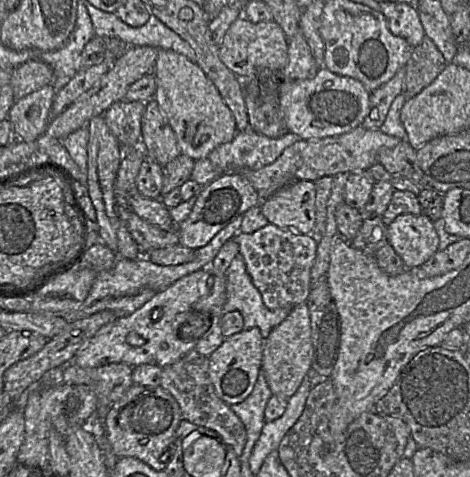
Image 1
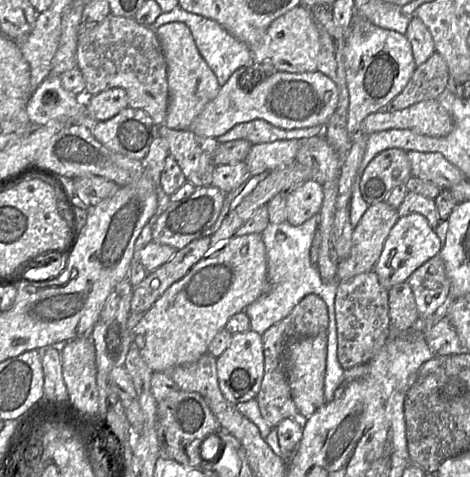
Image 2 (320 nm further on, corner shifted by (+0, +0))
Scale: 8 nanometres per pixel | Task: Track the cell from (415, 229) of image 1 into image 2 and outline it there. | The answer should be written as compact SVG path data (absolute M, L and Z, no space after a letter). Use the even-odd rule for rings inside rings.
M418 213L399 217L385 240L381 255L374 267L380 284L387 290L405 282L421 265L439 254L442 244L434 228L427 219Z

